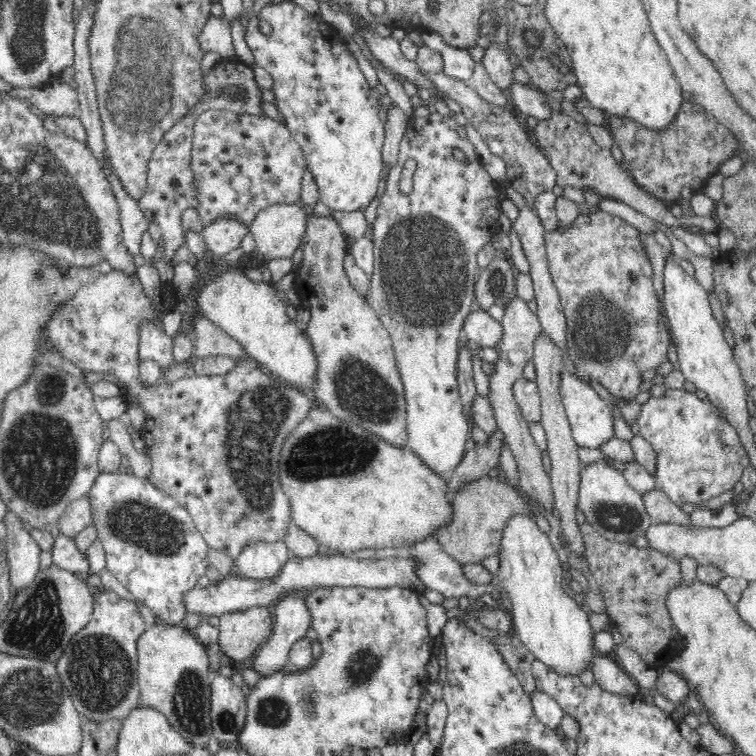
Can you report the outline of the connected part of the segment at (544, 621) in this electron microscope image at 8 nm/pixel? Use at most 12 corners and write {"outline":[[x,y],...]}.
{"outline":[[530,515],[501,532],[495,581],[517,638],[560,675],[591,666],[589,615]]}

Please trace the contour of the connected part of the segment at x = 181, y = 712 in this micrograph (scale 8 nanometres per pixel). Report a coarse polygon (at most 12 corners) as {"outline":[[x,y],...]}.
{"outline":[[160,621],[138,637],[138,708],[212,737],[204,644]]}

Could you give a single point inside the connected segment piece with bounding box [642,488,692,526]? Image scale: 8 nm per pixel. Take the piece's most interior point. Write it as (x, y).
(661, 509)

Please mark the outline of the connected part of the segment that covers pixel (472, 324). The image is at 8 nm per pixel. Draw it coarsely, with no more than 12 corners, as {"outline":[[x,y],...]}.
{"outline":[[476,308],[466,316],[462,335],[481,347],[496,347],[502,323]]}

